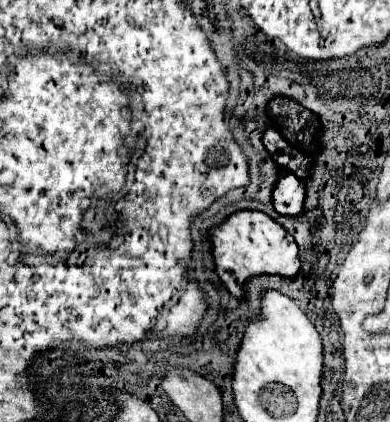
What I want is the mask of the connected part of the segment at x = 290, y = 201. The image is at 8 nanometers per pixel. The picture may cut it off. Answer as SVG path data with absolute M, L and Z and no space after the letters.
M289 171L277 173L277 183L271 191L273 207L279 215L299 215L301 213L301 199L305 199L305 185Z

